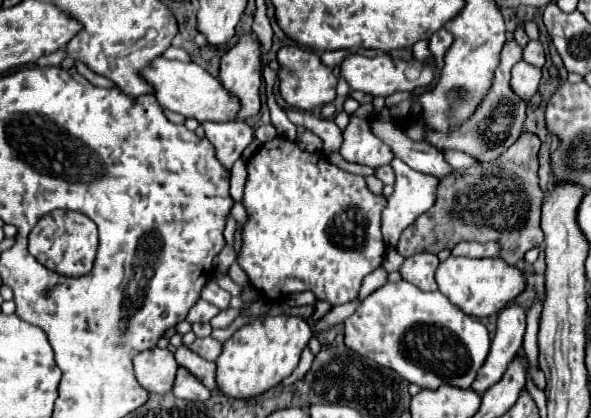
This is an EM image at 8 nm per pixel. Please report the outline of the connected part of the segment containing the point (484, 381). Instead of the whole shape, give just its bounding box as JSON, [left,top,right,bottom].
[471,303,525,395]

